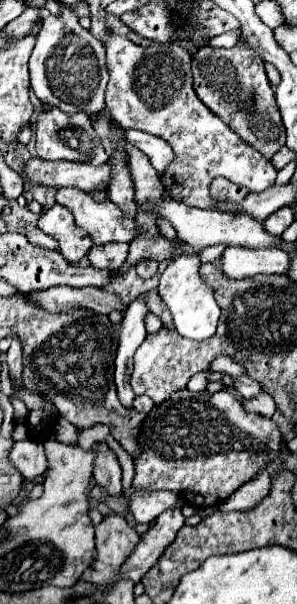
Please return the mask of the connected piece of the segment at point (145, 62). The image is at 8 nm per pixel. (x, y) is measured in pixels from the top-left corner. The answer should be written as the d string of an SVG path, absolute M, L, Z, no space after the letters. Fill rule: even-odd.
M115 32L105 36L103 46L109 70L105 106L123 130L143 130L173 146L177 158L173 166L169 166L169 172L161 174L161 182L167 190L173 190L175 200L193 208L215 210L217 200L209 194L215 178L227 178L233 184L245 186L249 192L263 192L275 184L277 168L253 146L237 138L237 134L197 98L187 48L175 44L151 44L143 48Z

